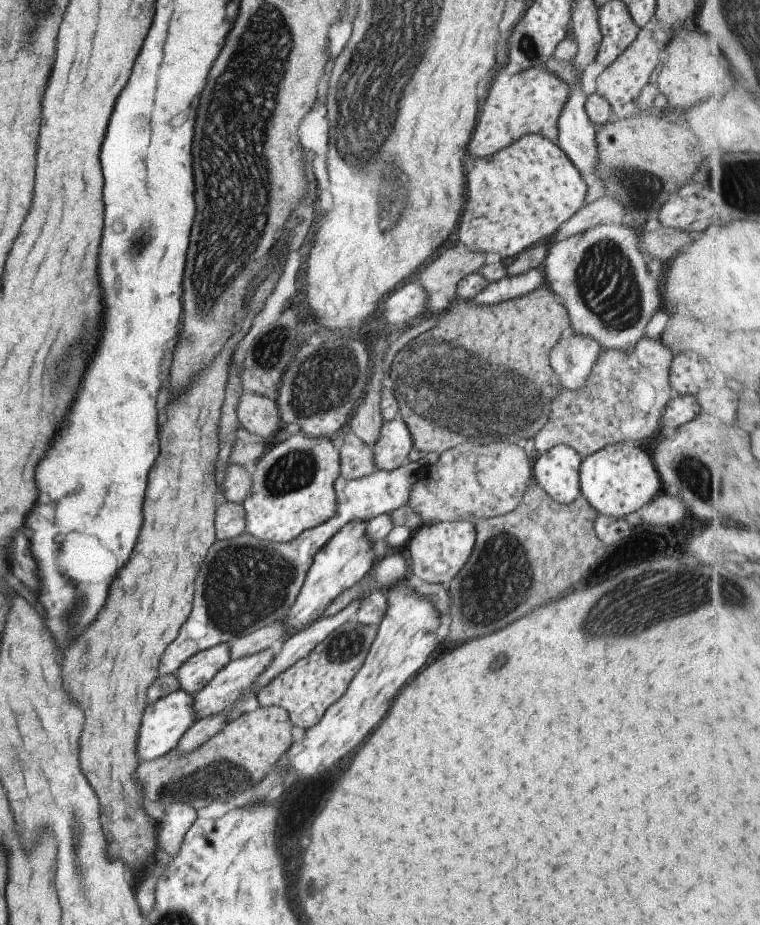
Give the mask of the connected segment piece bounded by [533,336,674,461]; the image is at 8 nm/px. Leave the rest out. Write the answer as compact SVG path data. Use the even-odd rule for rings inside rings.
M641 336L627 354L613 348L600 348L585 384L575 392L559 387L559 392L551 400L547 421L533 437L537 455L556 444L564 444L575 450L582 461L611 443L643 446L650 443L661 428L664 406L674 394L668 384L672 356L661 338L647 340L645 336Z

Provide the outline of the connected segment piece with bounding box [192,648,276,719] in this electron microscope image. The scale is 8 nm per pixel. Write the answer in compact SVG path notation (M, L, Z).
M274 648L263 649L251 656L229 661L223 670L219 670L213 676L213 680L205 688L192 694L195 718L213 716L230 708L265 672L265 668L275 658L275 651Z

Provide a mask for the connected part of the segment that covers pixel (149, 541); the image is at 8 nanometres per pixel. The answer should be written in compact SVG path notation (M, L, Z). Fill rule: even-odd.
M283 254L279 258L279 264L271 270L271 274L255 288L251 298L247 300L247 312L245 312L245 322L239 324L237 336L231 336L225 346L215 354L211 364L203 368L179 396L169 398L165 406L165 424L159 428L157 438L159 438L159 454L153 462L153 466L147 472L147 486L145 486L145 496L141 504L141 530L137 536L137 544L127 560L127 564L117 572L115 580L109 586L107 600L103 608L97 612L95 620L77 636L75 644L65 650L65 658L61 664L63 670L63 684L71 692L75 700L83 700L87 696L87 702L93 702L93 706L83 706L83 730L79 736L79 766L97 794L99 800L99 810L101 810L101 820L103 820L103 832L107 834L107 850L111 858L121 858L127 862L131 868L141 866L143 860L147 860L155 848L155 828L153 824L145 818L141 810L141 794L137 792L137 784L131 782L133 772L137 768L137 754L135 754L135 740L137 740L137 730L141 724L141 710L145 706L145 688L151 686L151 682L157 678L159 660L165 652L165 648L175 640L179 628L189 612L193 602L194 586L193 580L205 560L205 552L209 546L215 542L213 538L213 510L219 502L217 486L215 486L215 460L219 452L219 440L217 440L217 426L219 426L219 414L221 414L221 404L223 404L223 394L225 394L225 384L227 384L227 364L231 350L237 346L237 342L247 334L253 316L263 308L265 298L271 294L281 266L283 266ZM119 832L125 840L113 840Z

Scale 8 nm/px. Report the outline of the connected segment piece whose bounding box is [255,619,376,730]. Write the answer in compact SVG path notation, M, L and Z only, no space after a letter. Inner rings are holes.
M352 619L340 624L307 654L273 678L265 688L255 694L259 707L278 706L287 712L292 726L307 730L321 720L325 710L337 702L355 673L361 668L365 655L373 642L376 626L359 624Z

